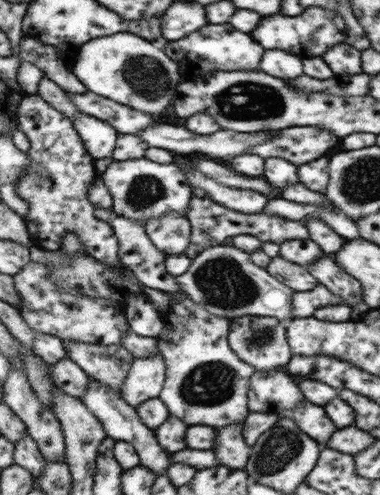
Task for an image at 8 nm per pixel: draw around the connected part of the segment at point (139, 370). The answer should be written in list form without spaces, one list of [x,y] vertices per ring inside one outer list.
[[[156,353],[146,358],[135,358],[126,378],[123,380],[124,392],[120,398],[136,409],[138,405],[146,402],[146,400],[159,397],[160,391],[163,390],[164,381],[165,364],[161,353]]]

